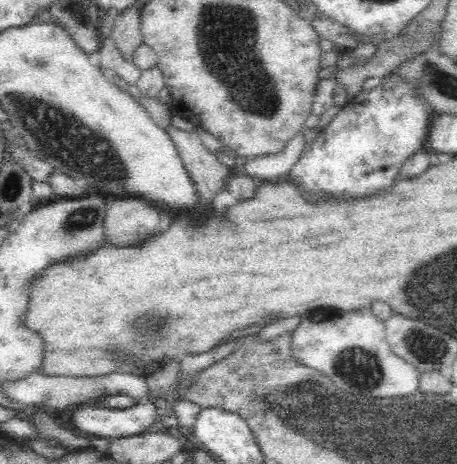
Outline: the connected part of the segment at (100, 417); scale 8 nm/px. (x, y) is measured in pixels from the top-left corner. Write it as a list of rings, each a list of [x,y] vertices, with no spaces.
[[[157,397],[134,404],[129,408],[106,408],[100,402],[82,406],[73,413],[76,429],[101,438],[120,438],[148,431],[158,421],[156,414]]]

